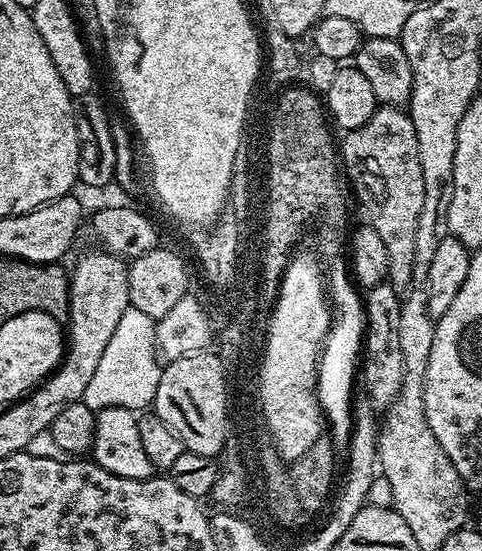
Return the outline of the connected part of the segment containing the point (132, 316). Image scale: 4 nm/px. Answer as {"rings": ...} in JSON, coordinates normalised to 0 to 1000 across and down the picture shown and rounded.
{"rings":[[[276,559],[249,574],[249,588],[241,588],[241,603],[232,603],[232,617],[224,617],[224,632],[216,632],[216,646],[207,646],[207,661],[183,704],[174,704],[170,731],[183,742],[201,748],[247,737],[295,748],[317,739],[324,704],[336,681],[332,644],[320,626],[322,590],[322,579]]]}

